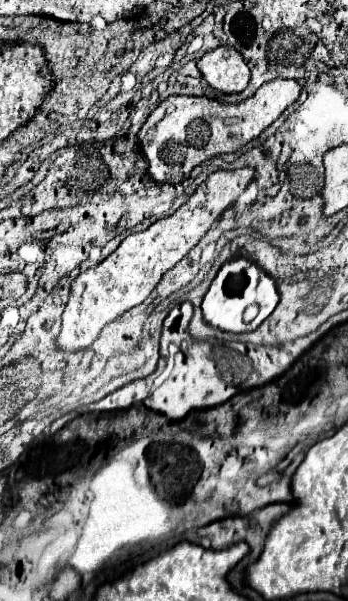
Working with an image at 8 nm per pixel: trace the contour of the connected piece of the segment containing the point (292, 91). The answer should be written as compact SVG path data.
M271 80L263 84L251 98L239 102L239 104L221 104L217 100L211 100L207 96L169 96L163 100L147 118L147 122L139 130L139 148L143 158L147 160L149 168L147 174L157 182L157 184L179 184L189 178L191 170L199 166L201 162L219 156L219 154L229 154L237 152L243 148L247 142L257 138L265 128L269 128L285 108L289 108L293 102L297 102L301 92L301 86L295 80Z

